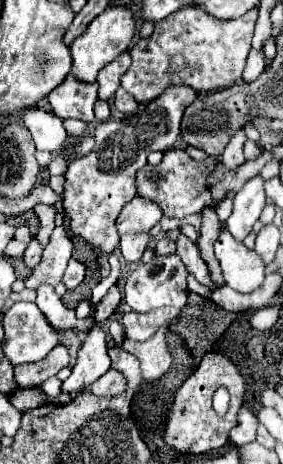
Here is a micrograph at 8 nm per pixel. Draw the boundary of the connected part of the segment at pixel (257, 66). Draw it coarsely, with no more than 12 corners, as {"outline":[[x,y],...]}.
{"outline":[[250,50],[244,80],[252,82],[264,70],[264,52]]}

